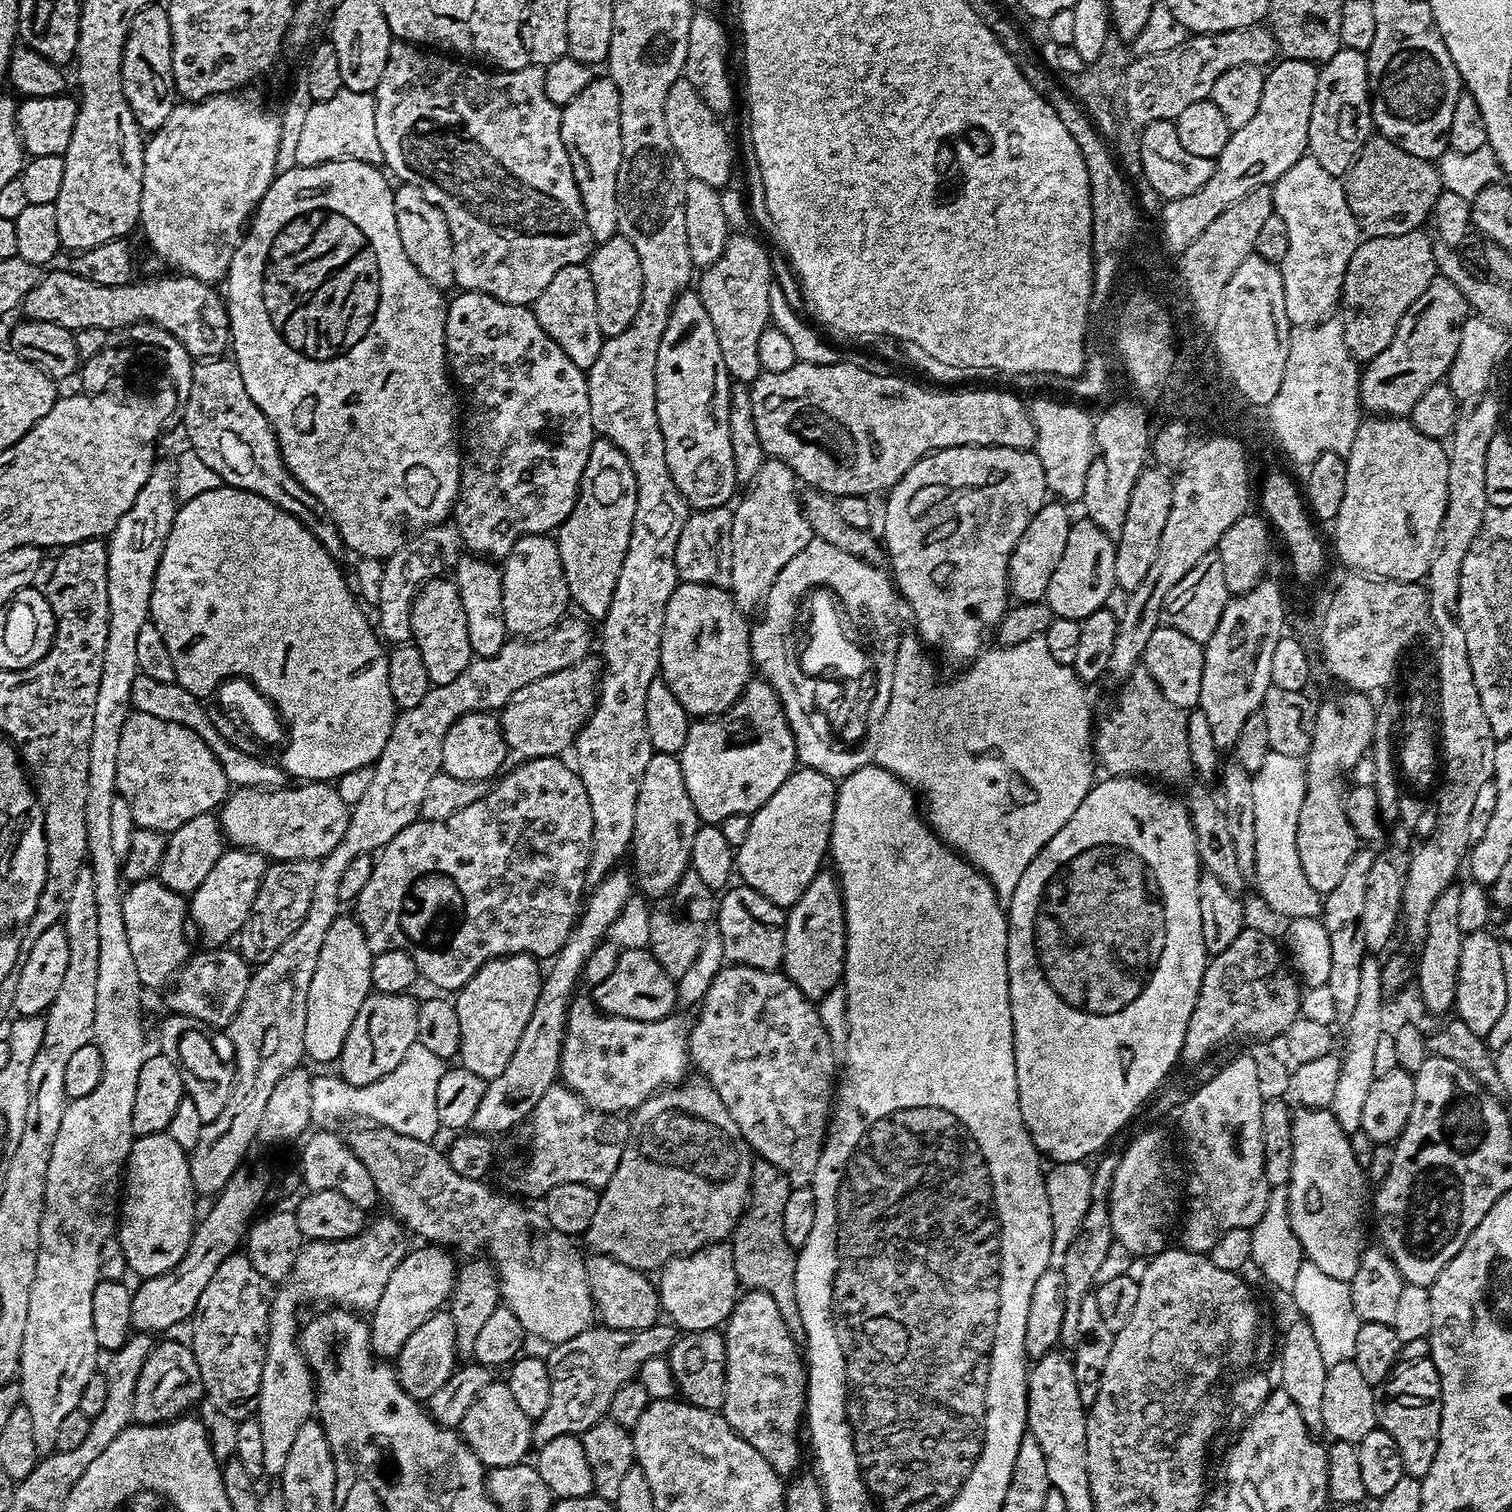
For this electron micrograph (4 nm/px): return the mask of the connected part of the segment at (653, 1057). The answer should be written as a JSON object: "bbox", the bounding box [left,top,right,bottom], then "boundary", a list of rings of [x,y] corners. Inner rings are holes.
{"bbox":[559,999,688,1113],"boundary":[[[573,999],[564,1029],[559,1079],[594,1112],[631,1113],[663,1086],[676,1086],[685,1079],[688,1056],[684,1053],[684,1036],[674,1021],[638,1022],[608,1016],[591,999]]]}

